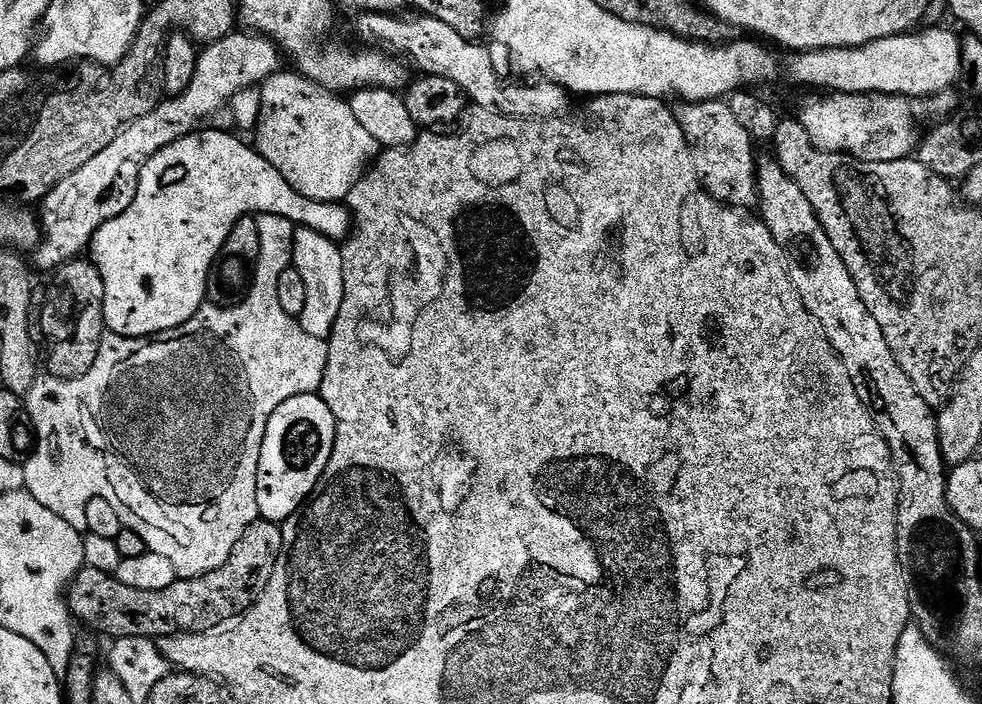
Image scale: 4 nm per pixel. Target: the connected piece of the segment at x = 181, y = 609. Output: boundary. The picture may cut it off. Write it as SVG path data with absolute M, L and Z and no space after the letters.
M259 519L248 527L242 538L238 538L238 546L234 546L230 558L221 568L193 580L178 578L173 584L166 586L166 590L134 590L134 586L122 586L115 574L85 566L68 585L68 608L79 623L81 620L86 627L116 640L159 641L162 636L179 636L182 632L210 632L235 621L254 607L266 590L283 552L283 527L279 523Z

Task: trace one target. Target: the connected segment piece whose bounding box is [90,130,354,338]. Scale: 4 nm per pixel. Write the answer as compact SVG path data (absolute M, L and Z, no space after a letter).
M197 130L191 132L188 136L183 136L178 142L166 146L158 154L154 154L144 161L139 169L139 171L141 170L140 181L137 182L136 188L134 187L132 205L122 214L118 214L113 220L106 221L94 234L90 245L90 259L102 274L102 282L104 283L104 322L109 332L117 332L120 336L156 338L161 334L167 334L173 332L176 328L181 328L186 321L194 318L196 311L205 307L208 295L208 275L212 269L212 264L216 261L216 255L222 250L230 230L234 230L234 226L243 216L256 216L259 214L260 216L289 220L297 228L309 228L315 232L321 232L326 238L337 242L347 240L351 233L354 217L343 203L331 204L330 202L322 202L298 194L298 190L294 190L294 186L290 186L290 182L286 182L286 178L282 178L282 174L278 174L278 170L274 170L274 166L270 166L270 162L266 162L266 158L262 158L262 154L256 151L251 143L243 144L238 137L234 136L236 134L231 131L204 131Z

